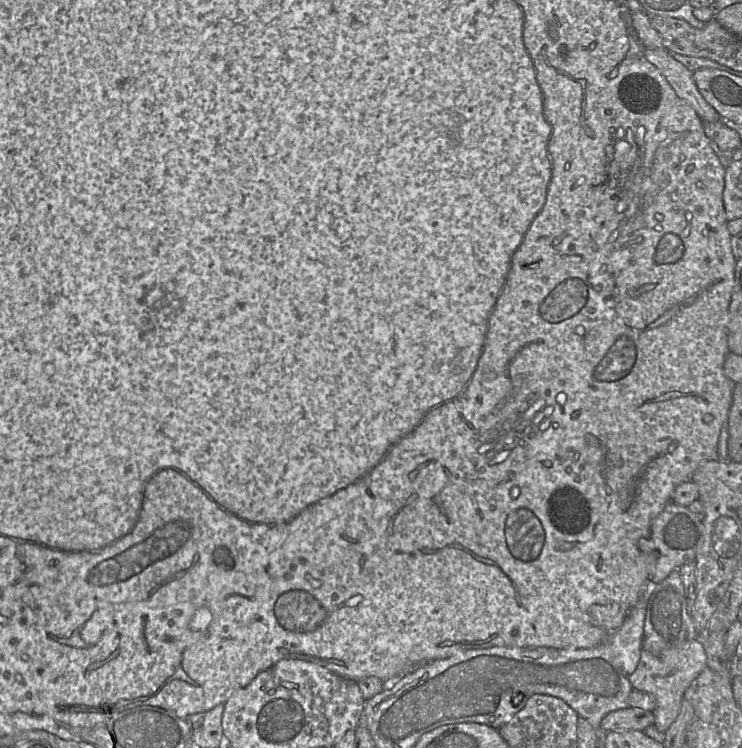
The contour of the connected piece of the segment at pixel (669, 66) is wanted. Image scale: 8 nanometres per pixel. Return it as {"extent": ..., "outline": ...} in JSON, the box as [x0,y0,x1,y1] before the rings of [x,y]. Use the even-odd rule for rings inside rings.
{"extent":[644,49,722,122],"outline":[[[666,49],[644,50],[645,58],[666,78],[676,94],[690,105],[704,122],[722,120],[720,114],[704,99],[696,86],[692,71],[673,58]]]}

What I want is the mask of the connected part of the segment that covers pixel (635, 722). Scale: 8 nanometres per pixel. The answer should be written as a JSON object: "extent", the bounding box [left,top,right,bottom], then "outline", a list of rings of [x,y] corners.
{"extent":[601,708,654,731],"outline":[[[623,708],[608,713],[601,721],[605,731],[643,731],[654,724],[654,715],[651,711],[640,708]]]}

